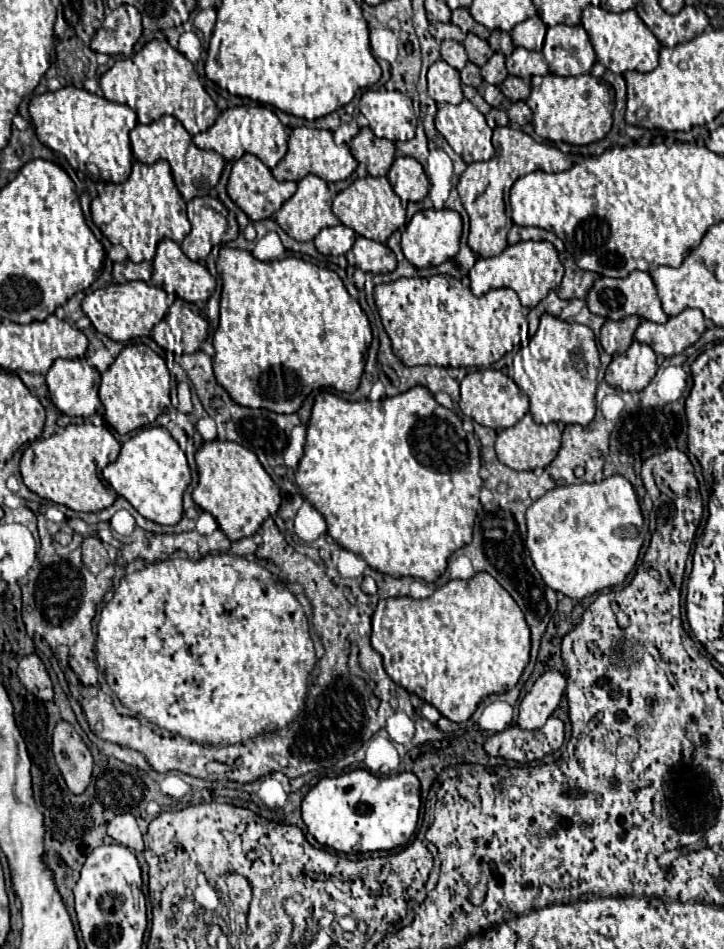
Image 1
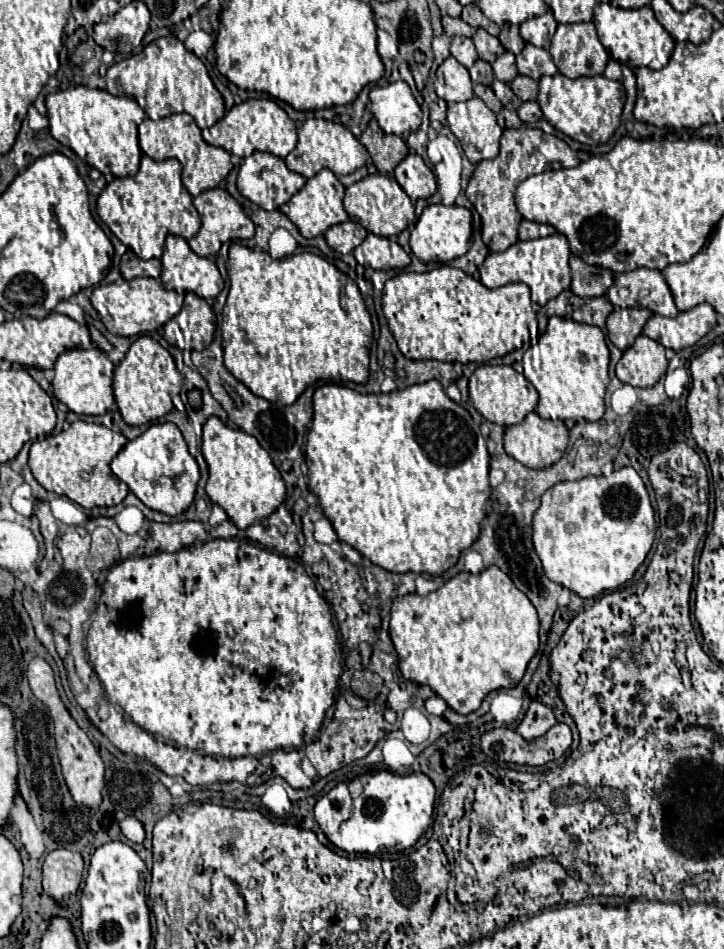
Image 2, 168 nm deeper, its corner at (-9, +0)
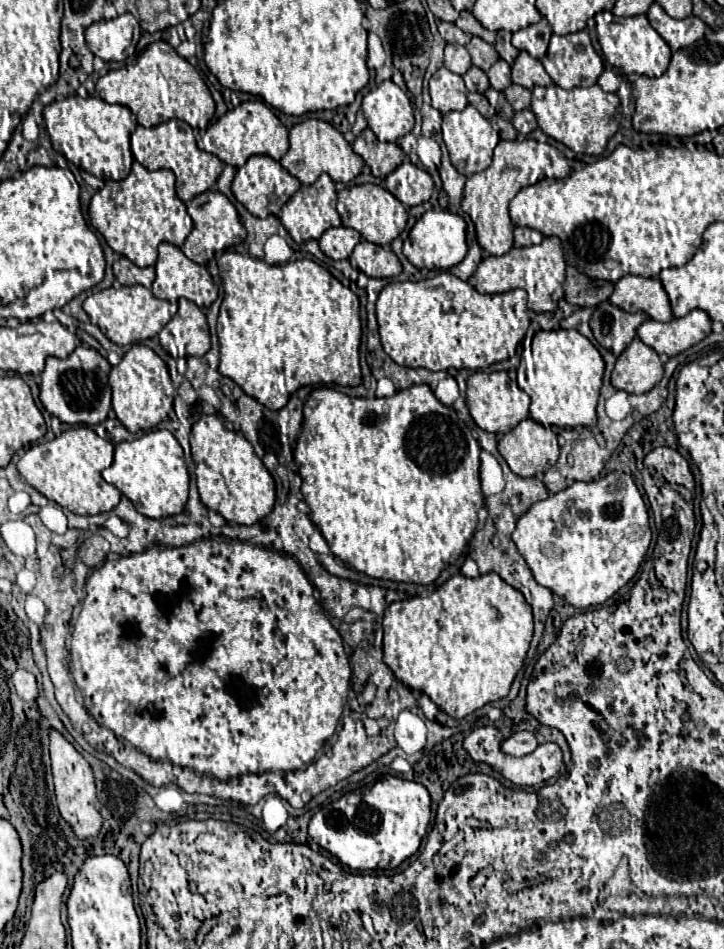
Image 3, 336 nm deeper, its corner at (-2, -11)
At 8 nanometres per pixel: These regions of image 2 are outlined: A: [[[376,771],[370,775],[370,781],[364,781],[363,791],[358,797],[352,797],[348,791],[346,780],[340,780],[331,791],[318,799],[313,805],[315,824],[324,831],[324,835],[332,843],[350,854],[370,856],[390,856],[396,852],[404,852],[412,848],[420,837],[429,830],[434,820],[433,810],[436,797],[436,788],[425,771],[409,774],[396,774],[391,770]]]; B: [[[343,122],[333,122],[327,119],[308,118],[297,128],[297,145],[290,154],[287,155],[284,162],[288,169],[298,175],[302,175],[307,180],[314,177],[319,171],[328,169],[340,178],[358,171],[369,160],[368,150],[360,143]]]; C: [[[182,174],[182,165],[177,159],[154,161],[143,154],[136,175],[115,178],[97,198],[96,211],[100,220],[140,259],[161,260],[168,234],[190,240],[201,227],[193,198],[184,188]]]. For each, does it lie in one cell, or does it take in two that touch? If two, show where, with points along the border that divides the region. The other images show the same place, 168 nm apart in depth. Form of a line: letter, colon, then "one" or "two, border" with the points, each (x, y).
A: one
B: one
C: one

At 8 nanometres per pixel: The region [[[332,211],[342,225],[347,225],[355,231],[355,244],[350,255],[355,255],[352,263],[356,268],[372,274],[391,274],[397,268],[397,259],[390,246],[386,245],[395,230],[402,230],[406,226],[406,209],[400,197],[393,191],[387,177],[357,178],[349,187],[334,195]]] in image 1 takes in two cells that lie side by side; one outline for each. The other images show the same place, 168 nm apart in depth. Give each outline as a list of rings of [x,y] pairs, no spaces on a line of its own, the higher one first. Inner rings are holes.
[[[387,177],[357,178],[349,187],[334,195],[332,211],[342,225],[347,225],[355,231],[356,236],[363,236],[379,243],[386,243],[395,230],[406,226],[406,209],[400,197],[393,191]]]
[[[356,236],[350,255],[355,255],[352,263],[356,268],[372,274],[391,274],[397,268],[395,253],[386,243],[379,243],[363,236]]]

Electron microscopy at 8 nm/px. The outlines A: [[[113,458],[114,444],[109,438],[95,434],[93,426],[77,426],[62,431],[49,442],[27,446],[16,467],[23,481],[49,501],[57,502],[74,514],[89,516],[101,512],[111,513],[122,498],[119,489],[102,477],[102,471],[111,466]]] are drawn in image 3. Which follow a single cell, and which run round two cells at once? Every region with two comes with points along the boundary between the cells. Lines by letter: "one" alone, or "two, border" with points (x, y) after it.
A: one

